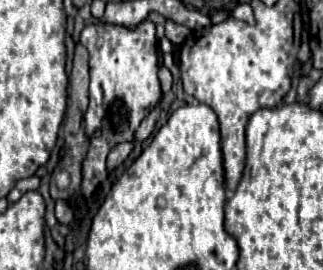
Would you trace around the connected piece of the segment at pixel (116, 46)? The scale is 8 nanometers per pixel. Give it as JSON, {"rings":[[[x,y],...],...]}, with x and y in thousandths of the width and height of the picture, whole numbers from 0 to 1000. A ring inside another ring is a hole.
{"rings":[[[452,74],[421,111],[303,81],[254,111],[248,156],[279,193],[279,393],[260,430],[260,481],[272,504],[272,563],[254,593],[254,689],[217,756],[272,741],[291,704],[334,659],[328,585],[372,526],[415,526],[415,496],[458,415],[502,370],[489,296],[489,141],[483,89]],[[310,481],[310,504],[291,489]]]}

